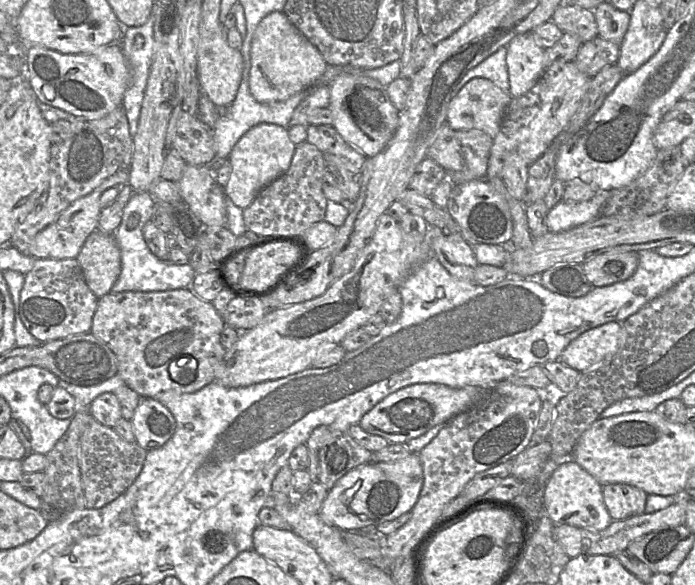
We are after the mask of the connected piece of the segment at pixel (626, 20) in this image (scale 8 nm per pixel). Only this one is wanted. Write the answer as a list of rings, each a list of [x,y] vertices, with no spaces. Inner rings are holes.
[[[605,1],[594,9],[594,14],[598,35],[620,45],[630,24],[630,12],[619,10]]]

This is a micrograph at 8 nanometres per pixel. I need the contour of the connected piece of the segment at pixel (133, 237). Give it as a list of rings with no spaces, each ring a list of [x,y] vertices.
[[[134,191],[124,206],[122,221],[114,238],[120,248],[121,272],[111,288],[111,293],[123,291],[166,291],[179,288],[191,288],[196,273],[188,264],[177,265],[157,258],[147,246],[143,237],[144,225],[156,214],[156,199],[148,191]]]

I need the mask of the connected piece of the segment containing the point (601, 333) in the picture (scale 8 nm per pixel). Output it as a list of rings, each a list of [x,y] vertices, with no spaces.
[[[616,321],[592,328],[573,340],[559,360],[581,373],[590,370],[617,352],[621,331],[622,323]]]

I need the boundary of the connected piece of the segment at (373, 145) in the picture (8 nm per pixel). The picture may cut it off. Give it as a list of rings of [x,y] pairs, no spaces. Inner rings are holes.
[[[341,74],[329,85],[332,126],[343,139],[367,158],[380,153],[394,136],[399,124],[399,110],[390,101],[386,87],[375,79]]]

